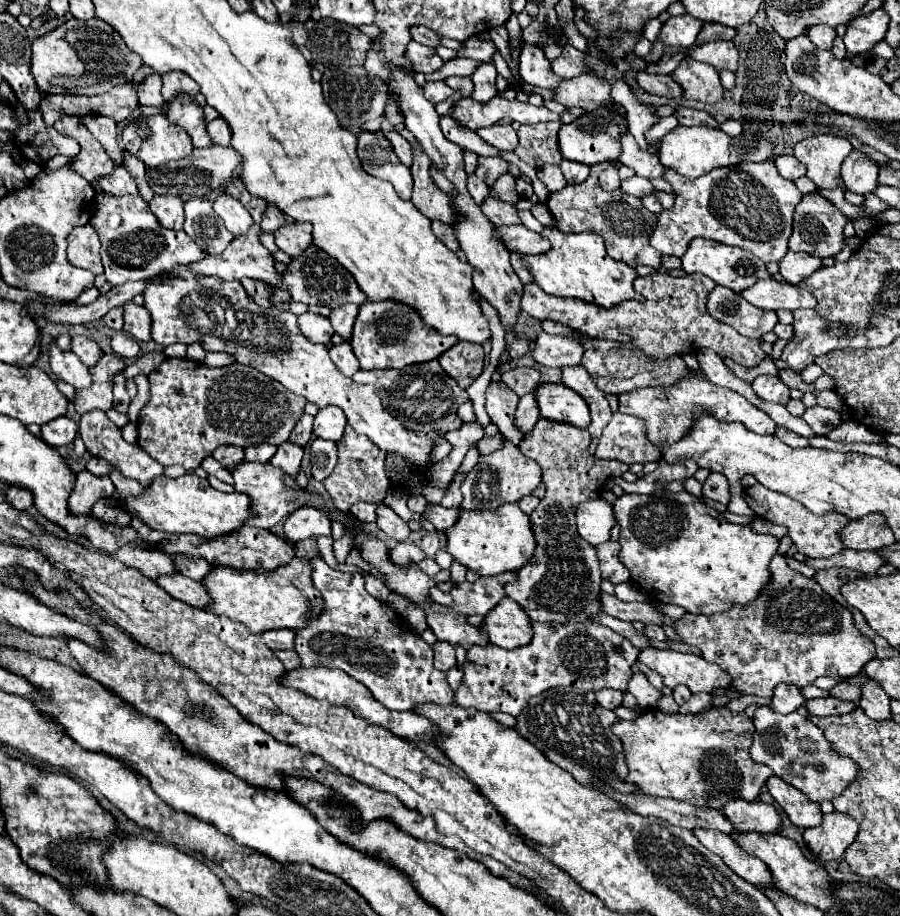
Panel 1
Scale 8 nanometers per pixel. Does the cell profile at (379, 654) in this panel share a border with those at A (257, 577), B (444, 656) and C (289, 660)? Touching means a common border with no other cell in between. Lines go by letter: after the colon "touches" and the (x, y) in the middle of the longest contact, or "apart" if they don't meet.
A: touches (320, 594)
B: touches (433, 662)
C: touches (298, 656)

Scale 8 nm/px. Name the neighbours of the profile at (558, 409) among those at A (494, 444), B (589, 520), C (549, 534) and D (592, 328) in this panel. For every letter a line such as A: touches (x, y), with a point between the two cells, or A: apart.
A: apart
B: apart
C: touches (563, 421)
D: apart

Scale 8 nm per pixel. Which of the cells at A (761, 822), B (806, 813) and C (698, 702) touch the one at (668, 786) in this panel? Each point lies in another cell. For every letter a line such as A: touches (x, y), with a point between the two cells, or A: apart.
A: touches (738, 799)
B: touches (767, 780)
C: touches (694, 713)

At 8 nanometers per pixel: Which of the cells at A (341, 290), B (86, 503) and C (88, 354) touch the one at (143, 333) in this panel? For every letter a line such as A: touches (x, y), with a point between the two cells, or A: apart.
A: apart
B: apart
C: apart

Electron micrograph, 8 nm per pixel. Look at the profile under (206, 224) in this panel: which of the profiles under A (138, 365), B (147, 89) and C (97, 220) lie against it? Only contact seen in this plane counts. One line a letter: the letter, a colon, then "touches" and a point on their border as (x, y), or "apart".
A: apart
B: apart
C: touches (195, 242)

